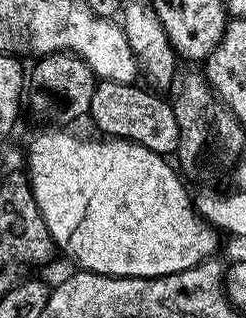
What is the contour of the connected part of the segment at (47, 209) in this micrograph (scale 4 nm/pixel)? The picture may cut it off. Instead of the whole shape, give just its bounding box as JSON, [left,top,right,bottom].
[25,131,220,279]

